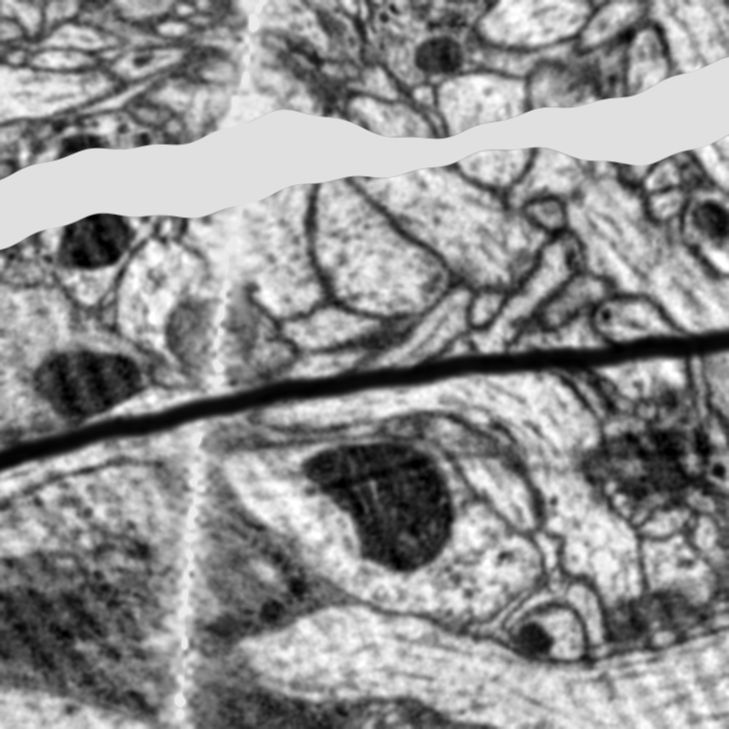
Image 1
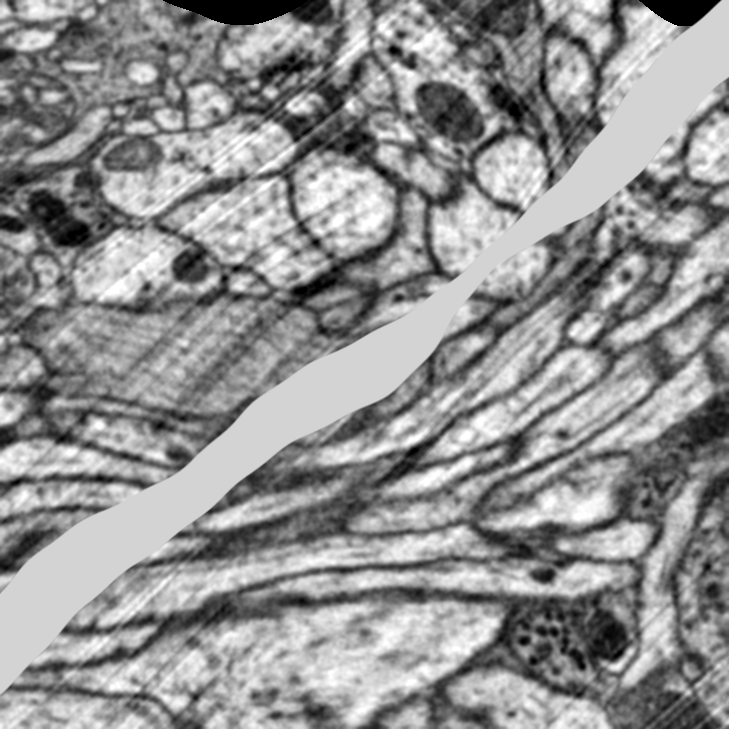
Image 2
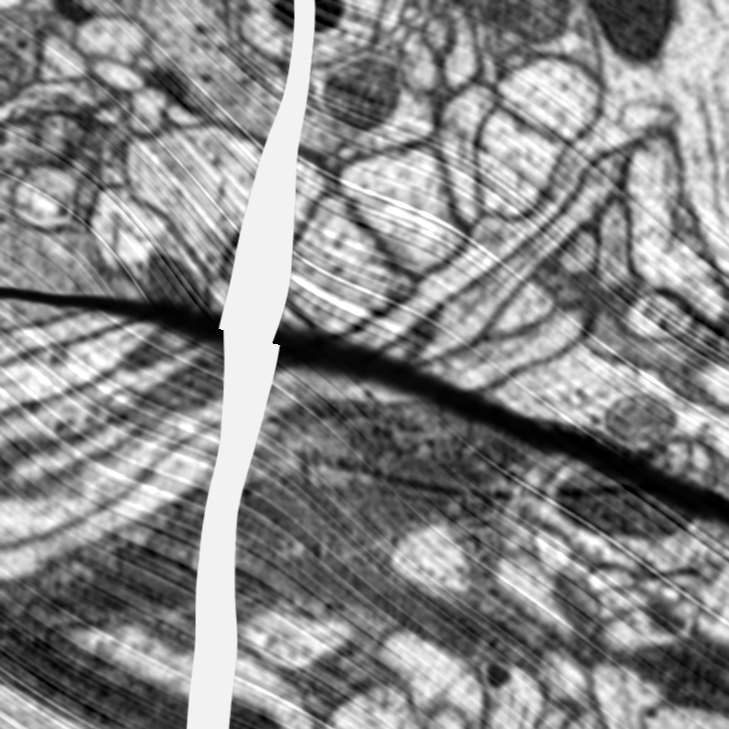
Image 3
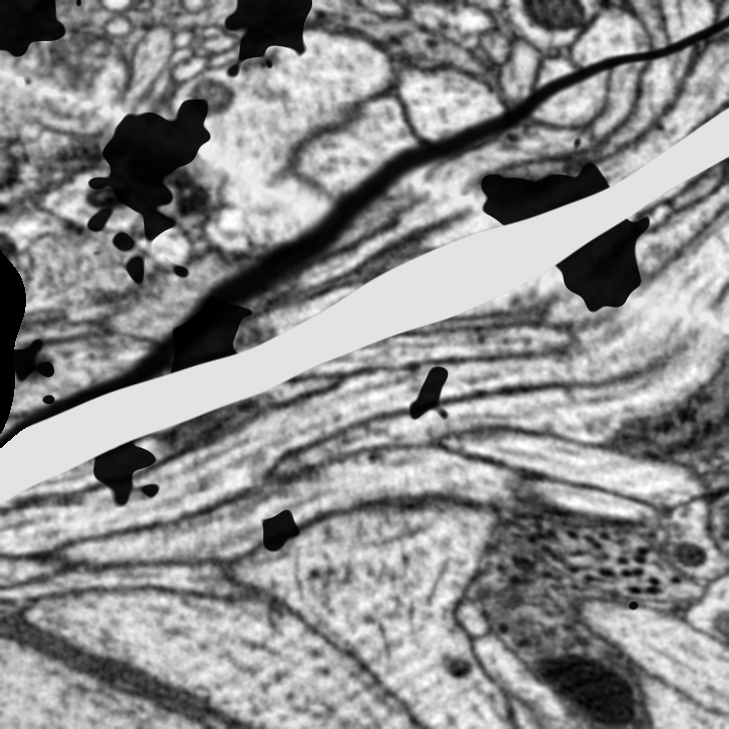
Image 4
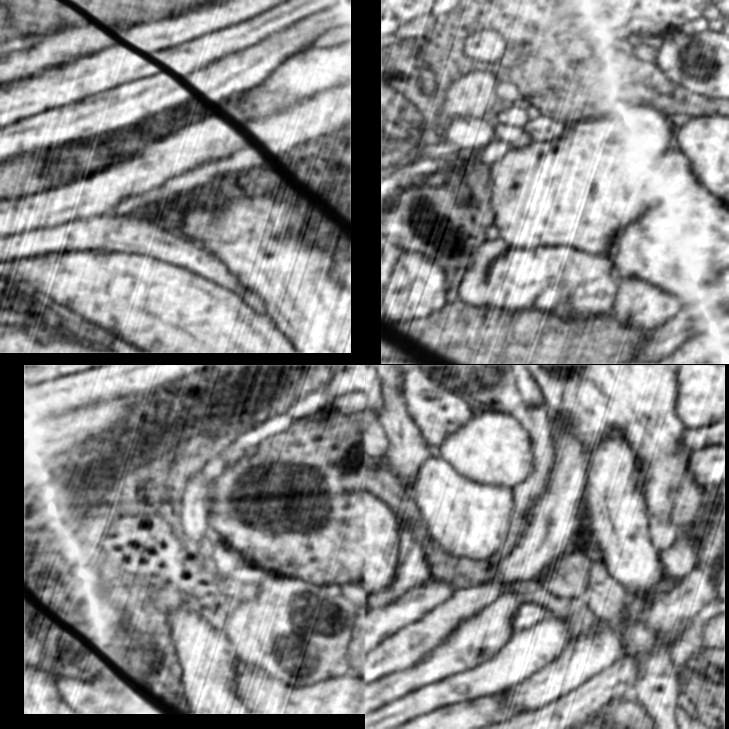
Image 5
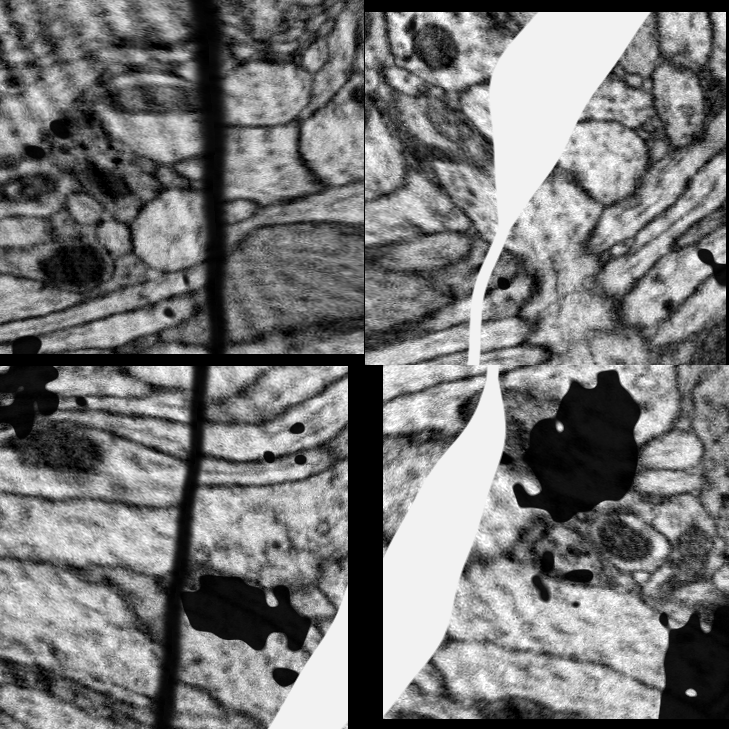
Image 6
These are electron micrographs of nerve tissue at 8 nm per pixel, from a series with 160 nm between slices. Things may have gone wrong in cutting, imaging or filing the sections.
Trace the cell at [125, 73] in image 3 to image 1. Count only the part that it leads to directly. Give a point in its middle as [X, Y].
[62, 60]

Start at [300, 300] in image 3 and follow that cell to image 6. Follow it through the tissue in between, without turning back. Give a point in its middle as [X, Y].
[238, 164]

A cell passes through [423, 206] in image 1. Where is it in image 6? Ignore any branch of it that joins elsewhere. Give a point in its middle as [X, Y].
[352, 134]

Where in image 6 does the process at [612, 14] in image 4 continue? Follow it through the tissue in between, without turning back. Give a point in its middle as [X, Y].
[604, 159]

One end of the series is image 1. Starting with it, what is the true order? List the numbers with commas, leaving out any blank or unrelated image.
1, 3, 5, 4, 2, 6

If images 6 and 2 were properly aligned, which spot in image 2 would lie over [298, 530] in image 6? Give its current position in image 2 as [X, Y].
[345, 622]

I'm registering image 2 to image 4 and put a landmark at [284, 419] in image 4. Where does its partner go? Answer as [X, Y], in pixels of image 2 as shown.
[189, 547]

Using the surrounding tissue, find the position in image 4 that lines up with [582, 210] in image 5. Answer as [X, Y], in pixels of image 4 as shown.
[291, 130]

